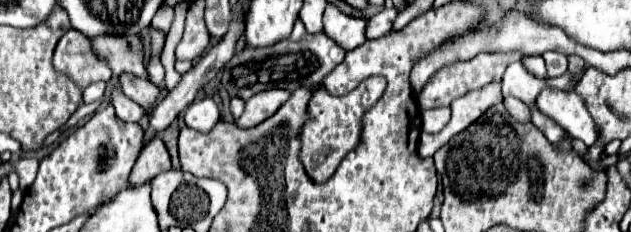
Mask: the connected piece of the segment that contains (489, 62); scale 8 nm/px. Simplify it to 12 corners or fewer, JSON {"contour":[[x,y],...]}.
{"contour":[[481,52],[447,64],[417,96],[421,110],[449,106],[521,61],[521,52]]}

